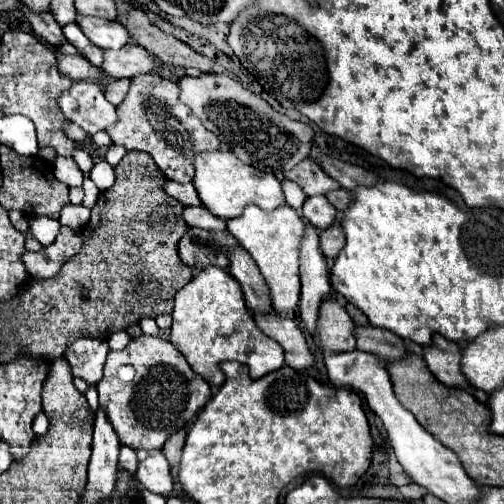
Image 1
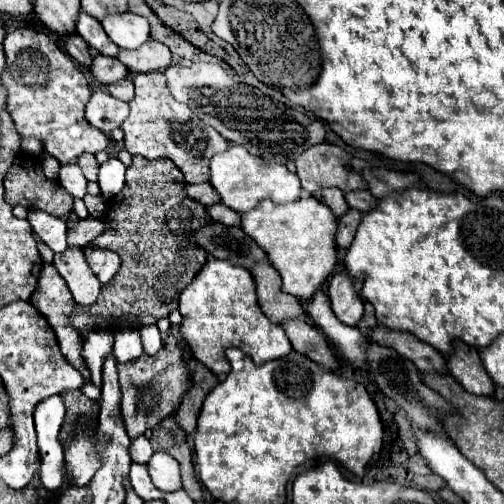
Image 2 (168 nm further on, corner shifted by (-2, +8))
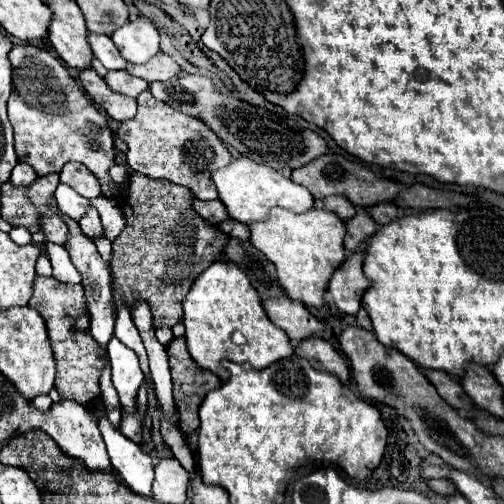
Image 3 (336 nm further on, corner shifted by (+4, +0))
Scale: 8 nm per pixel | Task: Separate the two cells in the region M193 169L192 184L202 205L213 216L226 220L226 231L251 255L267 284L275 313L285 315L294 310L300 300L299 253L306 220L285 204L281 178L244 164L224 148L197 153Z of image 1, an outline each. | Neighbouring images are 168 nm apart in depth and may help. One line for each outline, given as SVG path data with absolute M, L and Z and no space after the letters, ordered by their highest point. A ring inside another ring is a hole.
M220 148L210 152L200 152L193 160L194 177L192 184L197 189L201 203L213 216L228 221L241 216L247 205L254 204L261 210L273 211L286 202L281 178L258 171L254 166L244 164L229 149Z
M254 204L247 205L241 216L226 221L226 231L233 235L238 246L244 248L257 264L267 284L272 308L279 315L294 310L300 300L299 253L305 223L301 213L286 204L273 211L261 210Z

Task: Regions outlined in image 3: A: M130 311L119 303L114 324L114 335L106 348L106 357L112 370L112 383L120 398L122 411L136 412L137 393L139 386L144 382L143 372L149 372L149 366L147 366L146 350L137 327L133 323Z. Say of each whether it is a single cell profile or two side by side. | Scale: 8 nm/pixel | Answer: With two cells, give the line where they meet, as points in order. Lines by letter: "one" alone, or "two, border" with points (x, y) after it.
A: two, border (114, 334), (134, 353), (139, 367), (143, 371)

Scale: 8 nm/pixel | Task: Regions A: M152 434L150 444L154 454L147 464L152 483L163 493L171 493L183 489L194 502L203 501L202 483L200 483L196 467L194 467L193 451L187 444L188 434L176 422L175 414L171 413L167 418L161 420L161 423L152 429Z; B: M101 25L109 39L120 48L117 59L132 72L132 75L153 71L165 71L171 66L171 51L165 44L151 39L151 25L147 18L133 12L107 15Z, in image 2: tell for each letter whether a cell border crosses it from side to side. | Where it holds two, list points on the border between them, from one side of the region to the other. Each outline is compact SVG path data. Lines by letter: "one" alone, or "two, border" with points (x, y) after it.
A: two, border (154, 451), (166, 451), (179, 464), (183, 488)
B: two, border (150, 39), (135, 49), (120, 49)

